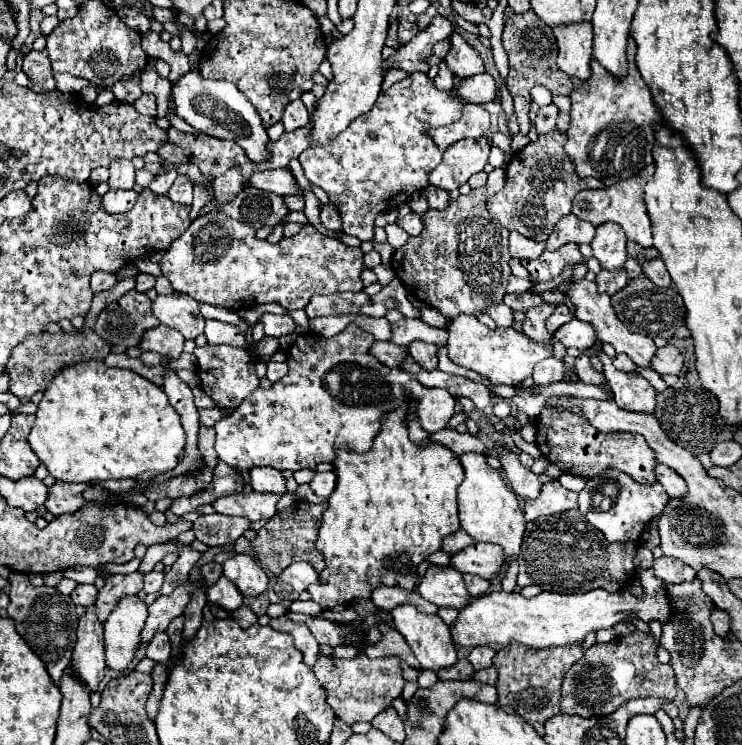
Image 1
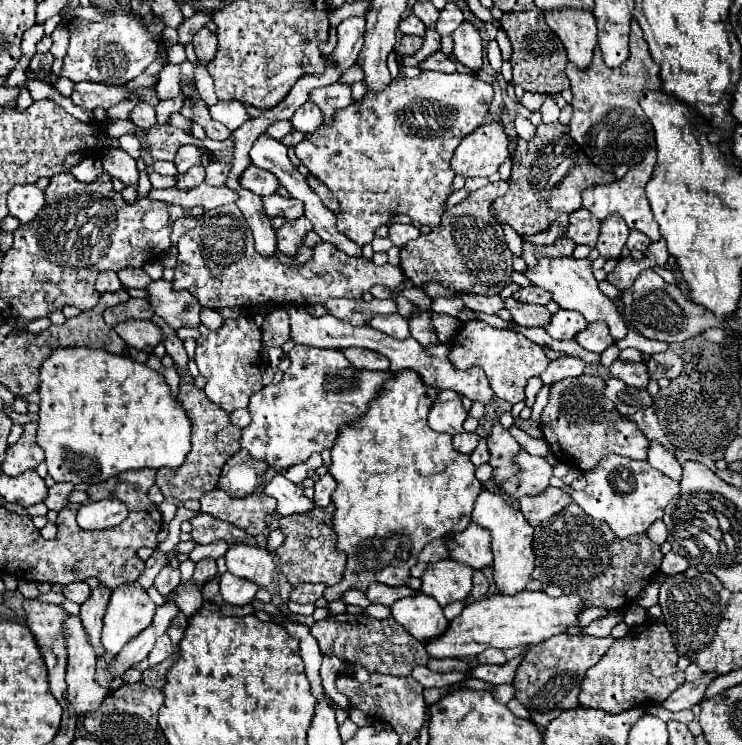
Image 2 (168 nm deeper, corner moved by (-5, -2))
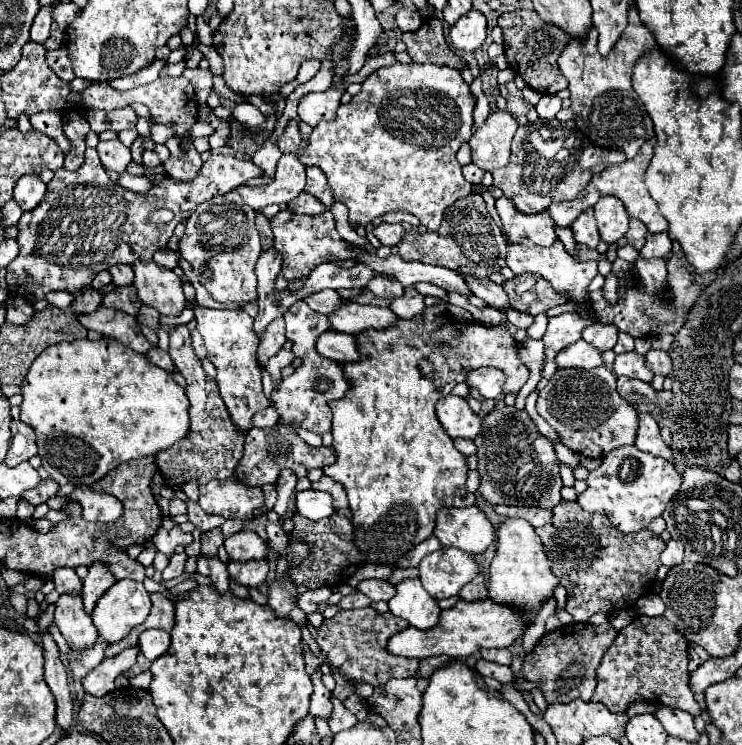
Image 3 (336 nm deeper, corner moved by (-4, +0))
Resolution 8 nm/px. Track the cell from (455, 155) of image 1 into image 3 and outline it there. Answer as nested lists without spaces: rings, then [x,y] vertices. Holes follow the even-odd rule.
[[[494,111],[468,141],[472,163],[484,171],[506,167],[510,157],[510,141],[518,129],[516,119],[508,111]]]

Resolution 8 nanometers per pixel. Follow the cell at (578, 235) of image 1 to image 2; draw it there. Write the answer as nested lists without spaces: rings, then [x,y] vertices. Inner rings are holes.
[[[579,209],[575,213],[571,213],[569,217],[569,227],[565,231],[565,235],[569,239],[573,239],[579,245],[587,245],[587,247],[595,247],[597,237],[599,237],[599,219],[593,217],[587,209]]]

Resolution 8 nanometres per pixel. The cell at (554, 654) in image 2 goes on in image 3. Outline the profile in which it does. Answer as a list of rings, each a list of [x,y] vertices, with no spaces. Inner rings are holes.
[[[572,623],[560,627],[556,631],[546,633],[532,653],[526,655],[522,665],[522,677],[536,683],[548,705],[554,703],[570,703],[574,699],[590,701],[596,689],[596,667],[604,655],[604,651],[614,643],[616,631],[610,623],[600,627],[592,627],[590,623]]]

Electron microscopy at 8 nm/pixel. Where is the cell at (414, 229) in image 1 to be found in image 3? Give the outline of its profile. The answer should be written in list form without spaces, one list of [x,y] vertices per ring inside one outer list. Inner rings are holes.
[[[380,223],[374,229],[374,235],[380,239],[380,243],[388,245],[388,247],[394,247],[402,239],[404,233],[406,233],[406,229],[402,223]]]

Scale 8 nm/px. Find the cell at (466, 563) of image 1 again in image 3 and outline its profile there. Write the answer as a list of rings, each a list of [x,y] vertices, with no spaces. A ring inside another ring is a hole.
[[[476,507],[438,511],[434,535],[444,547],[456,547],[470,555],[484,553],[494,541],[494,527]]]

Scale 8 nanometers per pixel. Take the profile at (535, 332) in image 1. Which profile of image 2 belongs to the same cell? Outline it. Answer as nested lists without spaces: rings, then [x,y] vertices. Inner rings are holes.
[[[513,297],[503,299],[503,305],[505,305],[505,309],[513,315],[513,319],[515,319],[519,325],[525,325],[525,327],[533,327],[533,325],[543,327],[543,325],[551,319],[549,311],[547,311],[545,307],[541,307],[541,305],[519,303],[519,301],[515,301]]]

